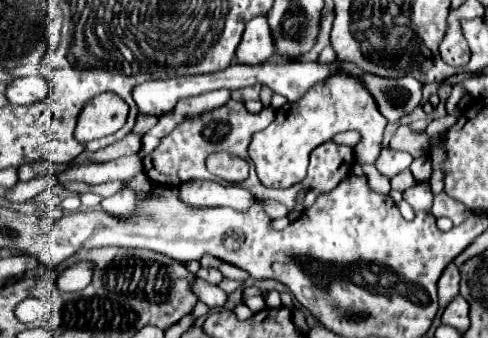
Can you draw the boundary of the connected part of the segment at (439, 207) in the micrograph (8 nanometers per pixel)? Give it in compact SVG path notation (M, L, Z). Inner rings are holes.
M446 192L434 194L434 202L432 202L432 214L434 214L436 218L442 218L442 216L450 218L450 220L454 222L454 226L458 226L460 222L464 222L464 220L470 216L468 208L464 208L464 204L456 202L454 198L446 196Z

